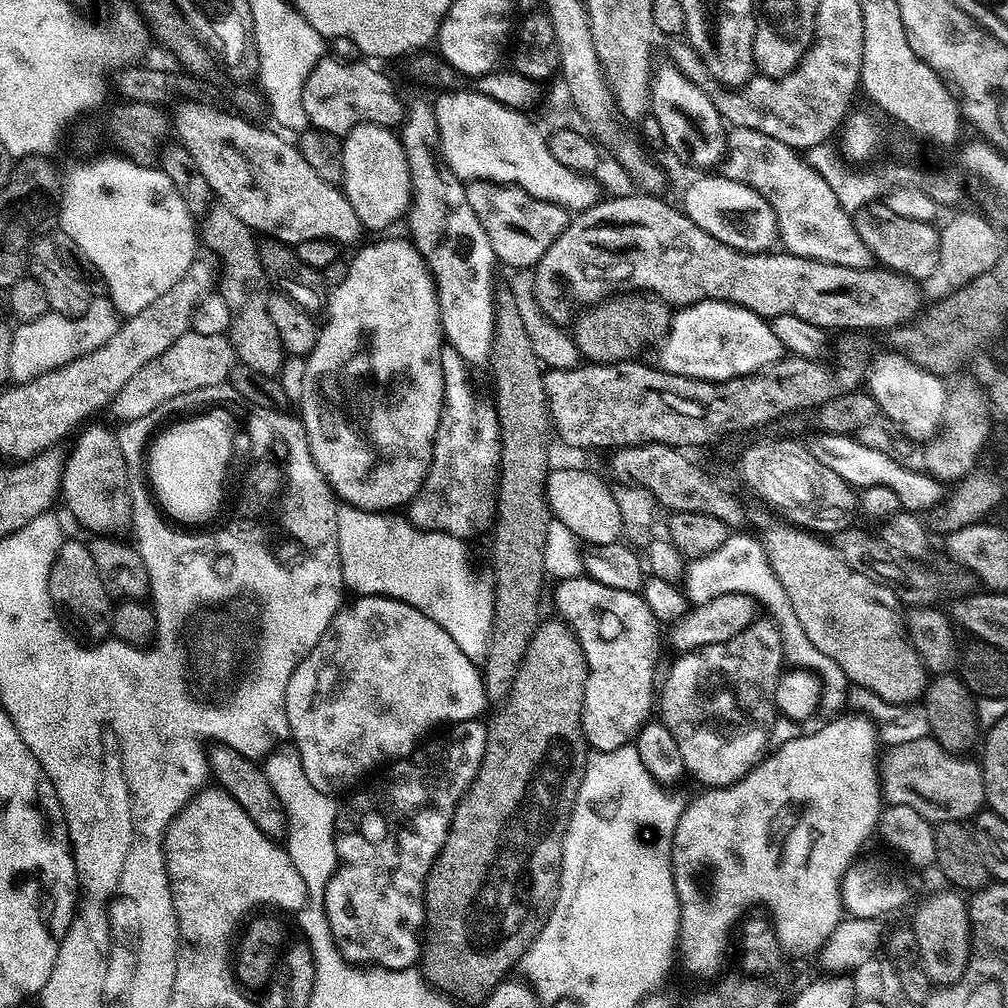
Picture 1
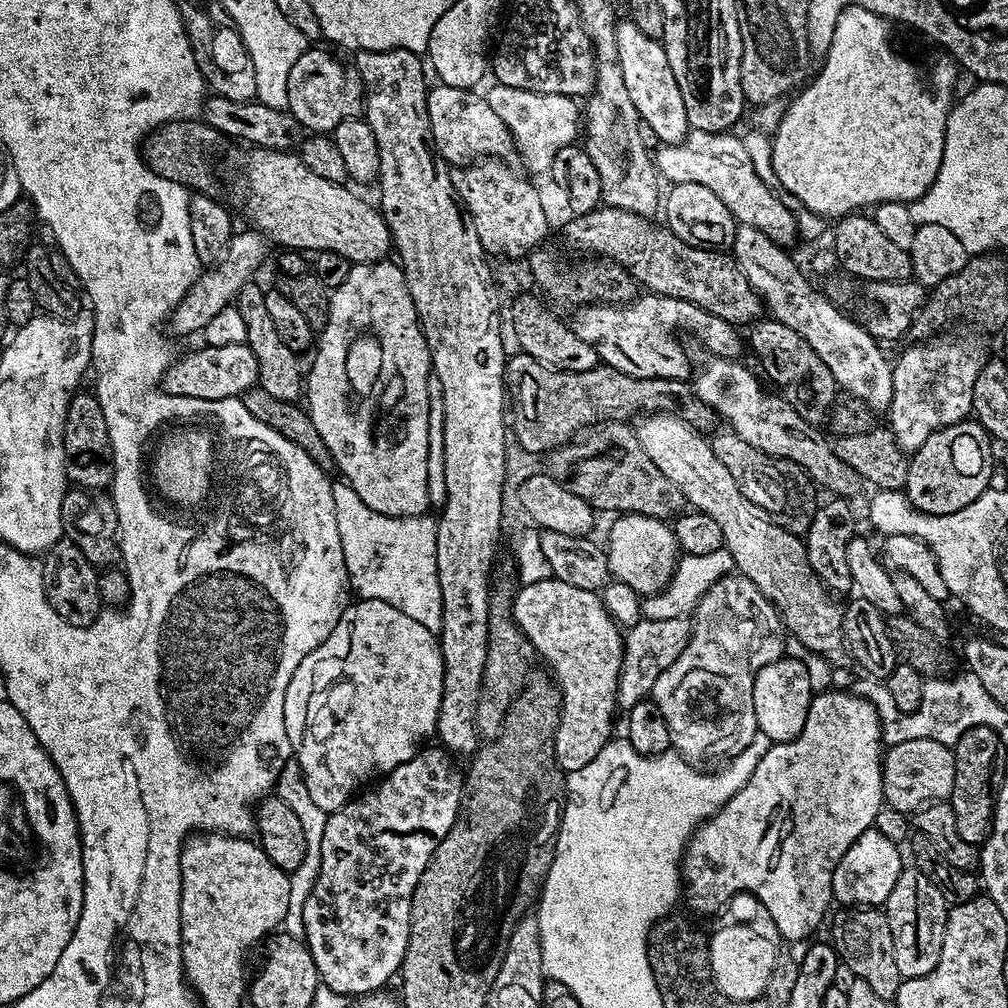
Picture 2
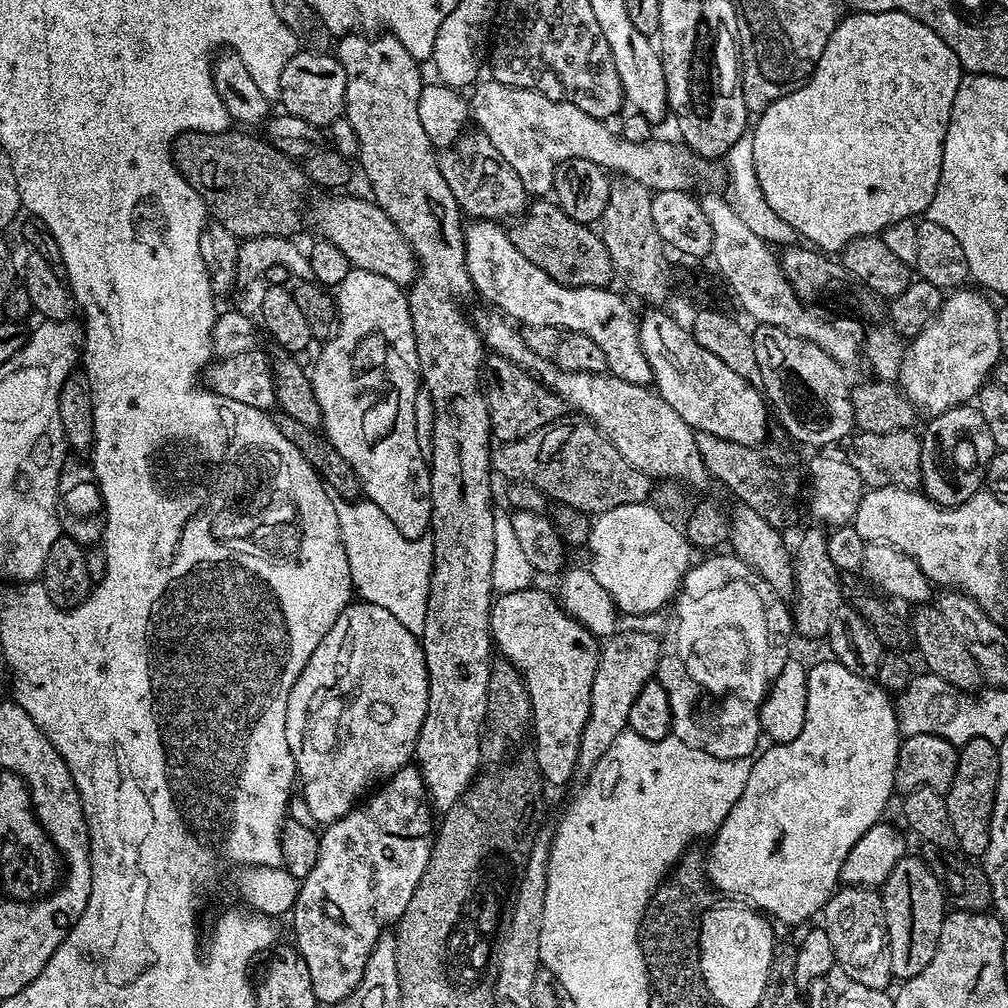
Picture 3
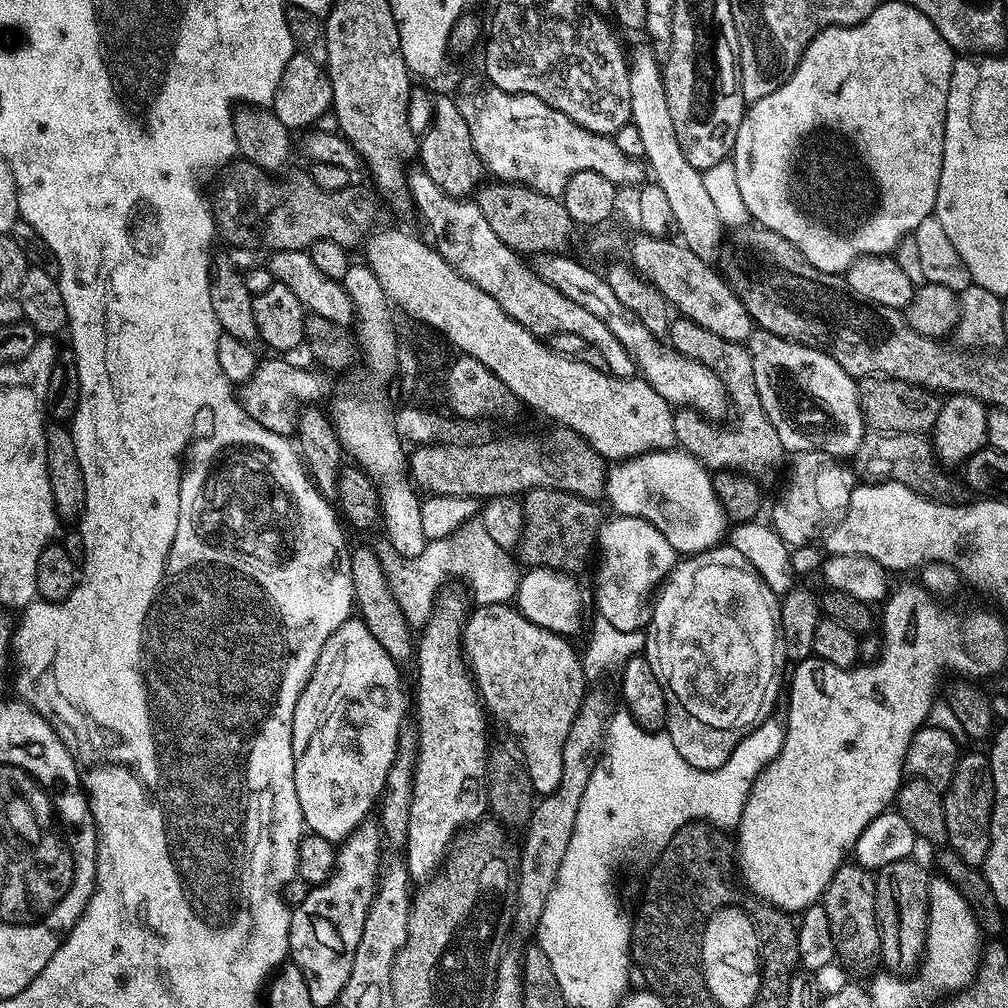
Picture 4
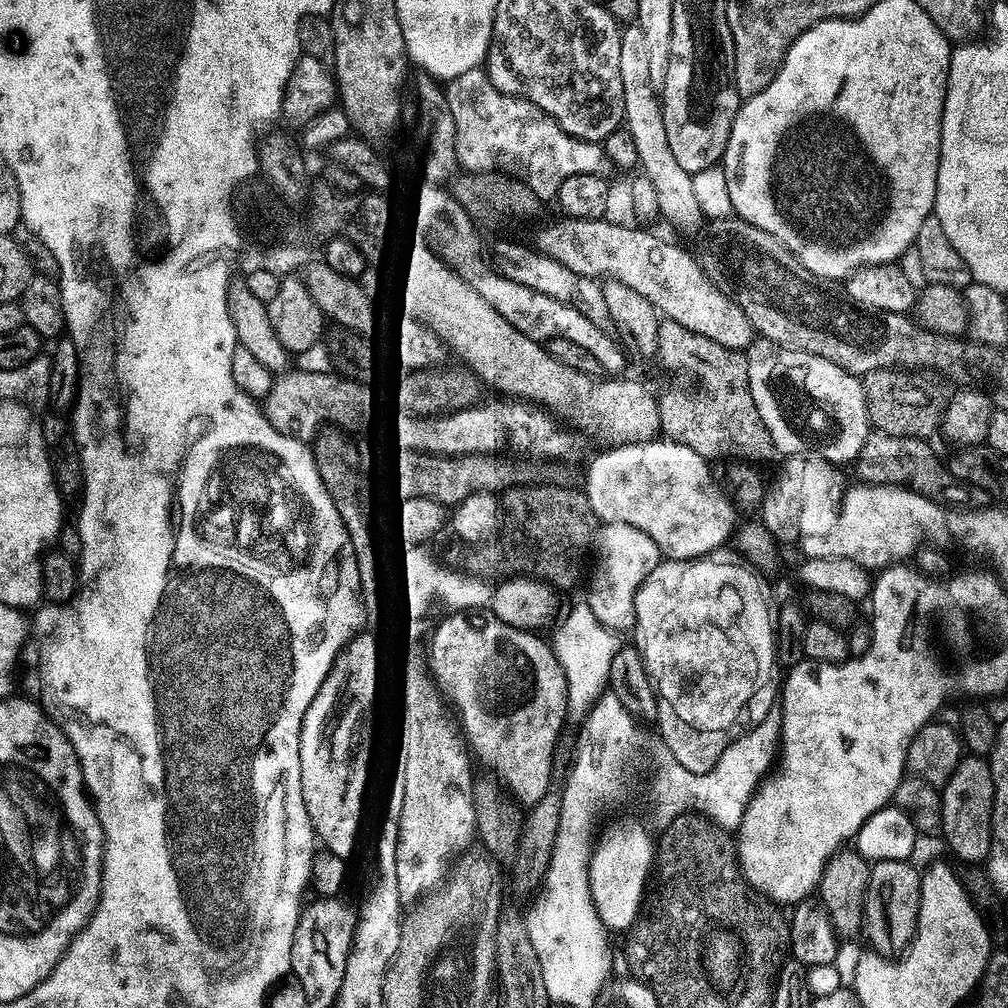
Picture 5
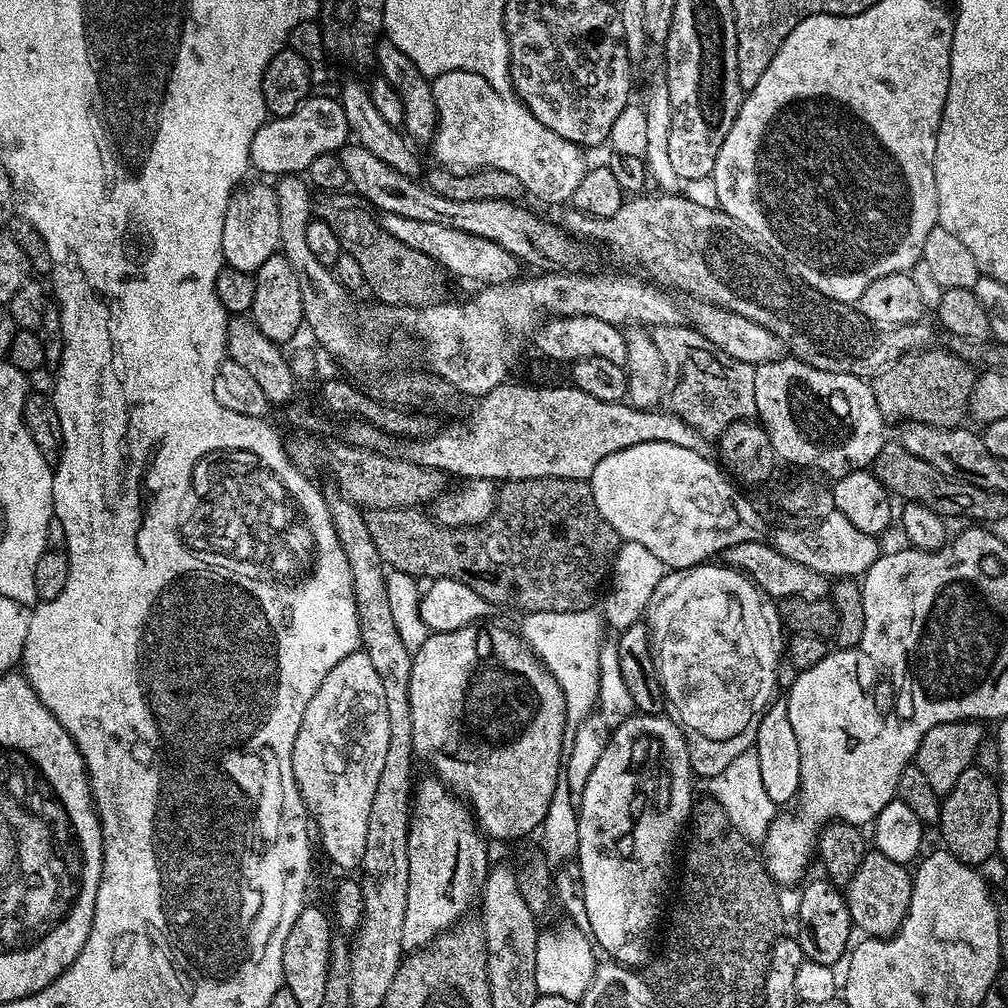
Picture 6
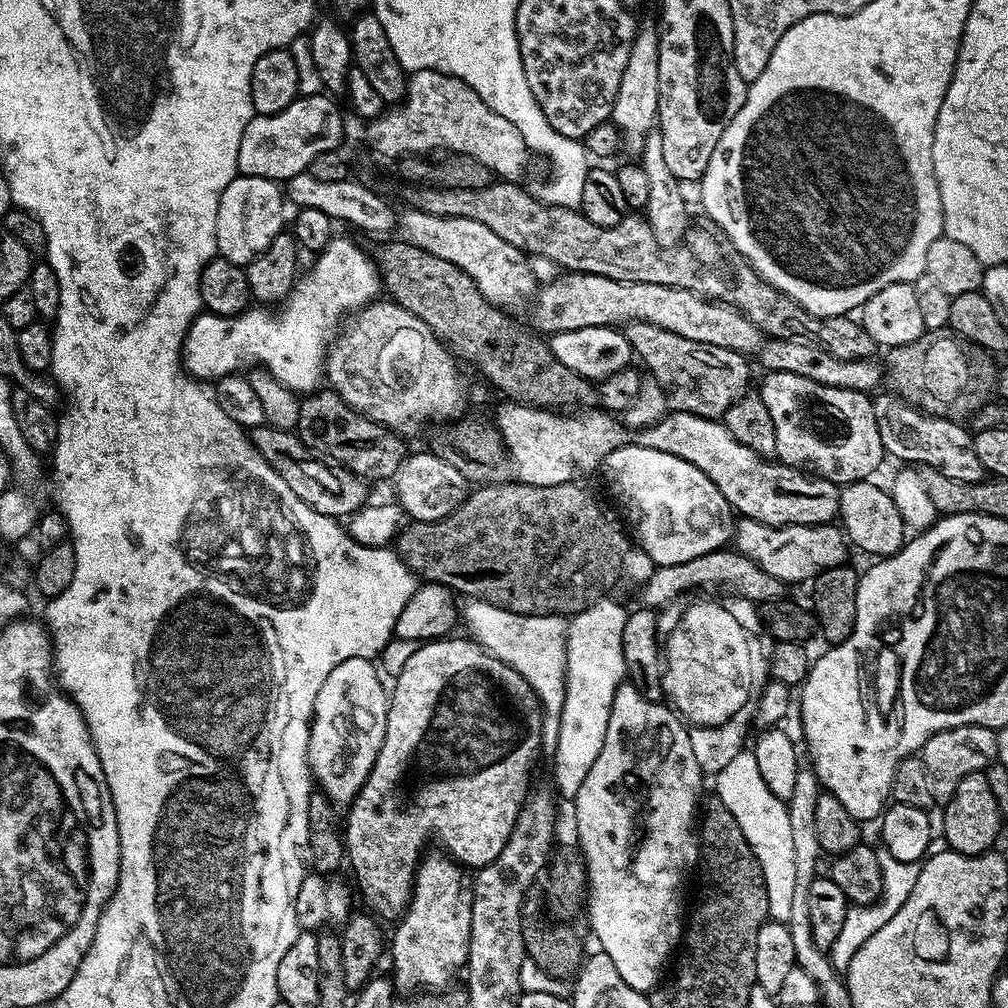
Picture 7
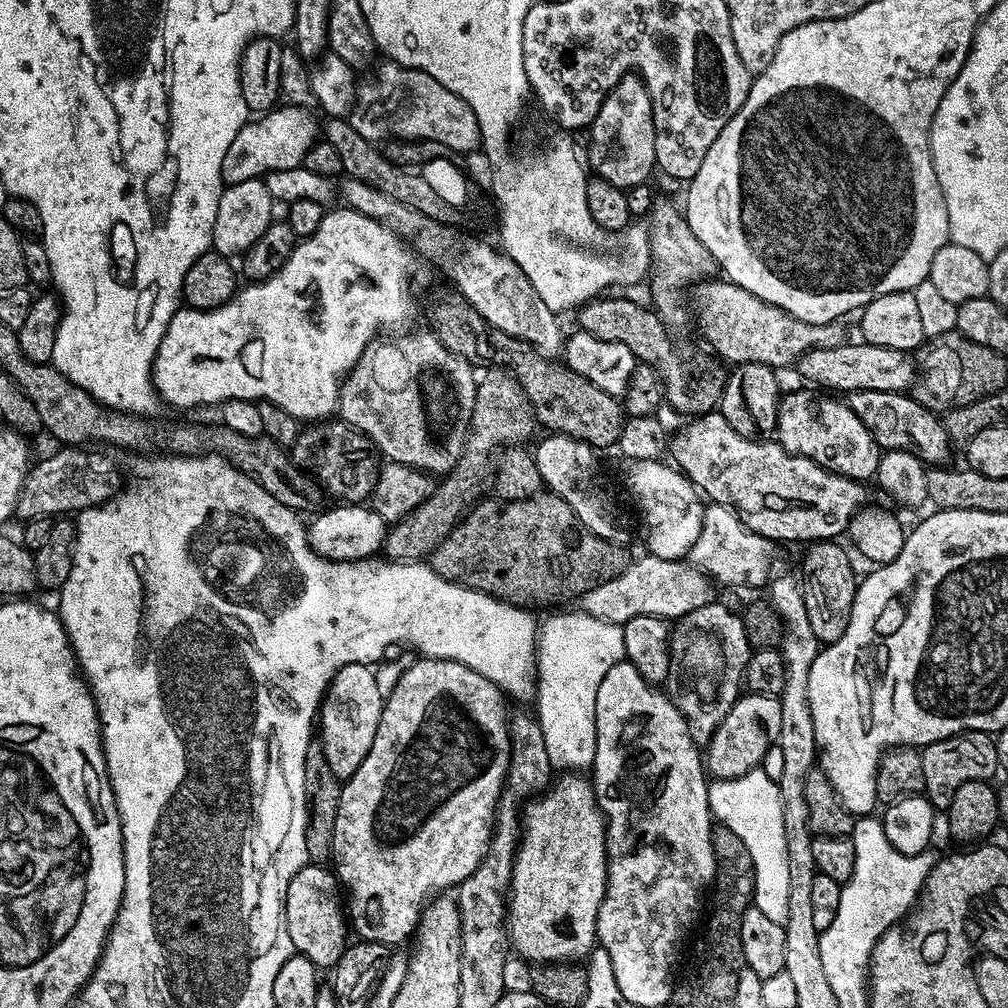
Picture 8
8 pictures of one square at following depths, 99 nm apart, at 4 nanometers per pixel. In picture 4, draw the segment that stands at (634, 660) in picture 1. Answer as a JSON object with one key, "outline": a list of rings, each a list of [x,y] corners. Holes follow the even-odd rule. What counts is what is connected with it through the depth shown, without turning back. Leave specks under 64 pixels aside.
{"outline":[[[511,603],[473,607],[465,621],[462,643],[485,709],[504,721],[514,735],[520,736],[519,751],[532,779],[532,787],[541,797],[551,796],[562,782],[563,747],[586,693],[586,673],[581,657],[578,652],[576,656],[564,636],[528,621]]]}

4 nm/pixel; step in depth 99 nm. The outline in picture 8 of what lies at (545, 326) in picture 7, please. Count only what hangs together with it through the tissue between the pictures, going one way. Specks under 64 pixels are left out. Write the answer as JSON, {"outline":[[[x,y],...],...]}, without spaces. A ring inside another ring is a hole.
{"outline":[[[719,279],[704,288],[704,297],[700,300],[700,332],[708,339],[707,347],[729,365],[762,362],[771,368],[783,370],[791,364],[793,367],[802,354],[810,350],[833,348],[846,342],[843,323],[802,322],[802,318],[794,318],[794,314],[767,304],[762,298],[750,294],[750,290],[742,290],[742,286],[727,279]]]}

